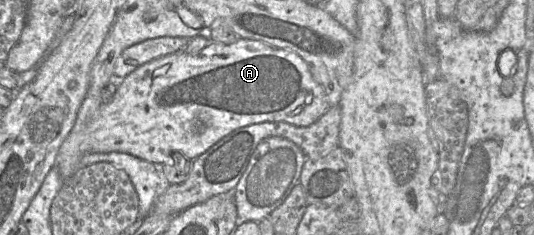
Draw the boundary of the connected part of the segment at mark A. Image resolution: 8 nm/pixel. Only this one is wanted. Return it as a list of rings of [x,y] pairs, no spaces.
[[[238,38],[232,44],[211,41],[197,54],[189,54],[181,50],[145,63],[125,77],[118,85],[112,101],[108,104],[102,104],[97,113],[88,122],[82,134],[80,150],[84,154],[123,152],[149,161],[157,166],[162,166],[169,162],[175,155],[183,155],[193,161],[223,137],[239,128],[262,122],[286,122],[298,127],[306,127],[316,122],[329,108],[325,90],[314,79],[308,64],[295,52],[272,47],[261,41],[244,38]]]

